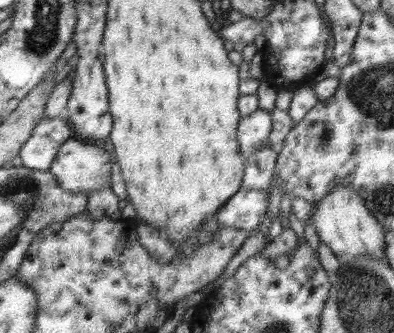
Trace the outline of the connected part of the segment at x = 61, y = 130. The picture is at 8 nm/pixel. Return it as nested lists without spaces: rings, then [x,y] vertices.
[[[64,113],[63,115],[52,117],[52,119],[42,119],[38,122],[38,125],[34,127],[32,135],[28,138],[28,141],[22,145],[20,159],[22,160],[22,165],[25,168],[46,171],[52,167],[54,163],[54,158],[56,153],[60,149],[60,146],[65,141],[70,140],[70,126],[68,122],[68,115]]]

